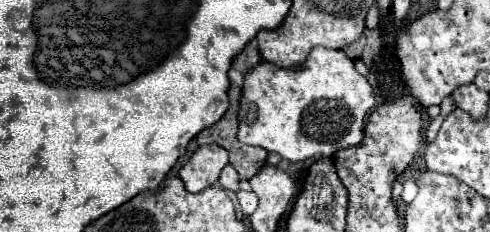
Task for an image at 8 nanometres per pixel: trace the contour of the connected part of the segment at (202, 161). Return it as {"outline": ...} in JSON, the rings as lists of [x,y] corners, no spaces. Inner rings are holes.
{"outline":[[[218,144],[200,146],[180,168],[180,178],[188,192],[202,192],[216,184],[220,170],[228,164],[228,152]]]}

